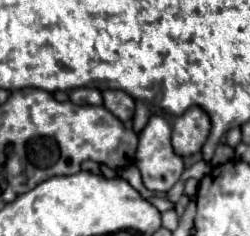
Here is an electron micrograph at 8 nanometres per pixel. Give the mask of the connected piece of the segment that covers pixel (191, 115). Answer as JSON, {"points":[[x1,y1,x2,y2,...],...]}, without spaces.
{"points":[[190,107,184,115,174,119,172,145,180,155,192,155,202,149,210,133,210,117,202,107]]}

